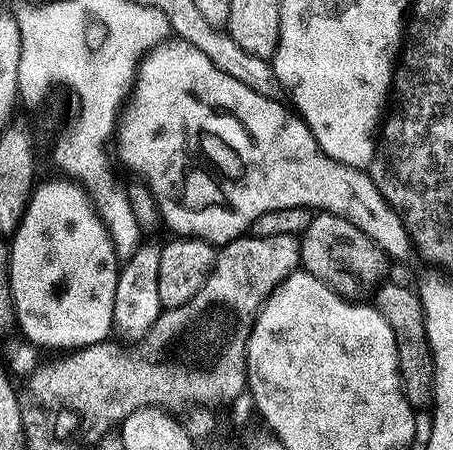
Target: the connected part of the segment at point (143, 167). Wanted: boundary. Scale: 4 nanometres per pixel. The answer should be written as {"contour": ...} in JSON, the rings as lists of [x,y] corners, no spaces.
{"contour":[[[166,40],[164,42],[160,42],[157,48],[155,48],[155,50],[153,50],[139,65],[138,75],[135,78],[134,89],[130,93],[129,101],[126,103],[125,109],[122,111],[121,121],[117,126],[117,141],[119,140],[119,158],[124,162],[125,165],[129,166],[135,173],[137,173],[134,175],[140,176],[142,178],[142,181],[147,183],[148,188],[153,192],[153,196],[157,200],[157,208],[159,209],[159,216],[162,225],[167,225],[168,228],[172,230],[170,233],[175,236],[204,238],[206,242],[210,242],[212,244],[226,244],[233,241],[235,238],[246,235],[248,231],[250,231],[252,224],[257,220],[257,216],[272,214],[275,211],[278,211],[280,208],[290,208],[293,206],[308,208],[308,206],[319,206],[315,208],[325,208],[326,213],[328,214],[341,214],[345,220],[349,220],[357,228],[364,230],[365,236],[369,236],[369,240],[373,240],[376,246],[378,246],[379,249],[383,251],[384,255],[386,255],[388,259],[403,258],[407,253],[412,253],[413,243],[411,241],[411,237],[409,237],[407,234],[407,229],[401,220],[401,216],[396,210],[394,210],[394,208],[391,207],[391,205],[389,205],[387,199],[381,196],[381,192],[377,188],[377,184],[371,179],[370,173],[360,172],[358,169],[356,169],[356,167],[353,166],[343,166],[337,160],[329,158],[324,150],[319,149],[317,140],[313,137],[313,135],[311,135],[311,129],[303,124],[302,118],[297,116],[296,111],[291,108],[286,108],[287,110],[285,110],[279,101],[280,99],[278,97],[267,97],[258,92],[253,92],[251,88],[247,88],[245,84],[241,84],[240,80],[235,80],[232,76],[226,75],[225,72],[221,72],[221,70],[217,68],[215,64],[213,64],[213,61],[209,60],[209,57],[205,56],[204,52],[198,51],[197,48],[193,46],[193,44],[189,44],[185,41],[180,40]]]}

